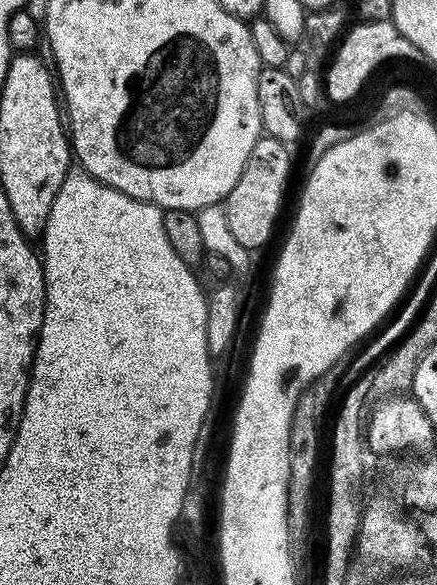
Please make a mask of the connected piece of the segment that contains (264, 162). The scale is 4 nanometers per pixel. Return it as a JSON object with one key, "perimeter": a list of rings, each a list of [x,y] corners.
{"perimeter":[[[262,135],[255,143],[255,151],[251,151],[251,159],[247,159],[247,167],[243,167],[243,175],[239,175],[239,183],[235,183],[225,197],[223,204],[228,227],[235,235],[235,240],[243,243],[245,249],[261,249],[273,237],[273,228],[281,217],[285,192],[289,189],[289,172],[293,169],[289,149],[286,142]]]}

